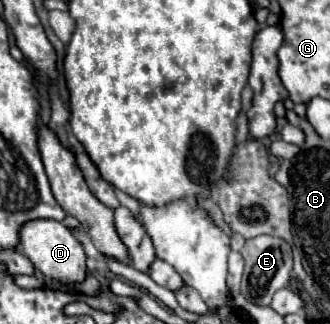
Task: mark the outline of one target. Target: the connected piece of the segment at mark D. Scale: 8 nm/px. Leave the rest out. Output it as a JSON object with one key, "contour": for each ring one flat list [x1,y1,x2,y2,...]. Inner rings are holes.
{"contour":[[31,220,21,228,21,252,33,262,33,266,49,280,57,280,61,284,83,282,87,276,87,256,83,252,81,242,55,220]]}

